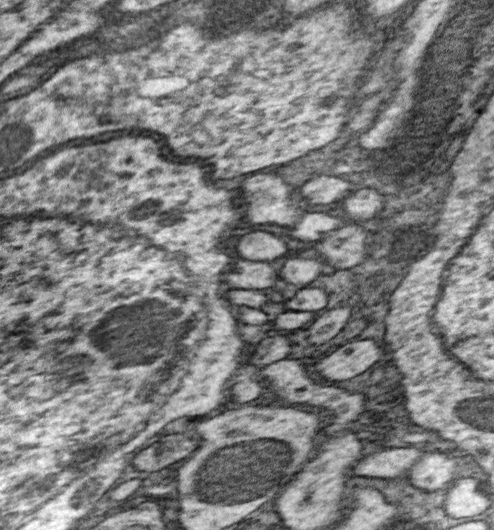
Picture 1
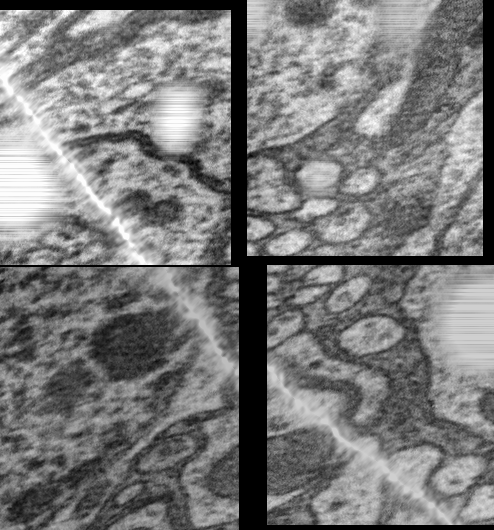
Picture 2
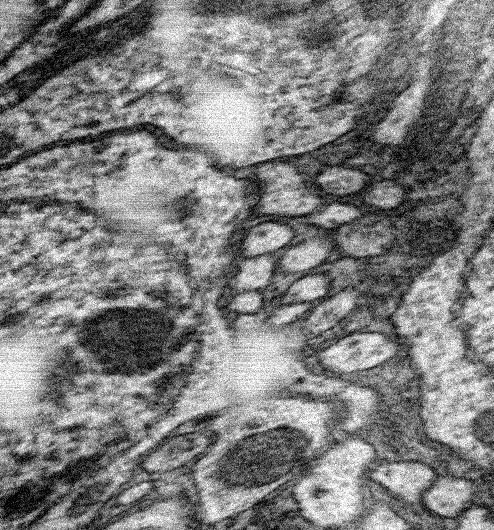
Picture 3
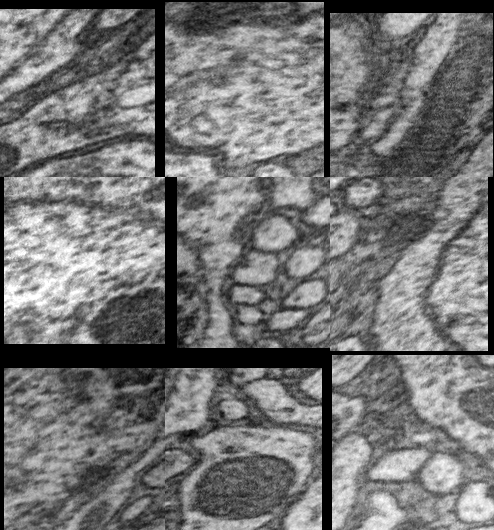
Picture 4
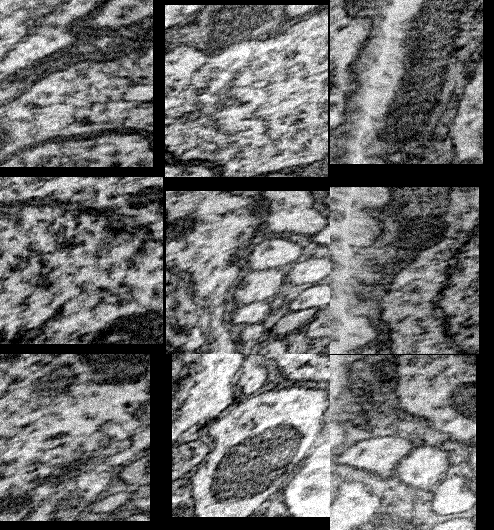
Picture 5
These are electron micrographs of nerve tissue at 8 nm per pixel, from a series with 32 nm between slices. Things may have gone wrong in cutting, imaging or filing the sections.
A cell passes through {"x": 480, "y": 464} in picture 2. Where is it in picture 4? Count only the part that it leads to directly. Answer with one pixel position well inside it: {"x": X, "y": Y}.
{"x": 443, "y": 474}

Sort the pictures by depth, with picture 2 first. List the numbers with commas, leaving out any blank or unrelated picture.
2, 3, 5, 1, 4

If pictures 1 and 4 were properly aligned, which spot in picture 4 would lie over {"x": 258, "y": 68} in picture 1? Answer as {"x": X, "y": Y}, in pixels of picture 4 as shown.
{"x": 267, "y": 58}

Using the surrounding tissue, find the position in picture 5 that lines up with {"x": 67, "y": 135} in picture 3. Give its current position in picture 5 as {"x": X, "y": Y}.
{"x": 63, "y": 132}

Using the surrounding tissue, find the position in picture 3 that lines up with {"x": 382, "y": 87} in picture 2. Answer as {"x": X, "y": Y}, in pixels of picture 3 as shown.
{"x": 402, "y": 93}

